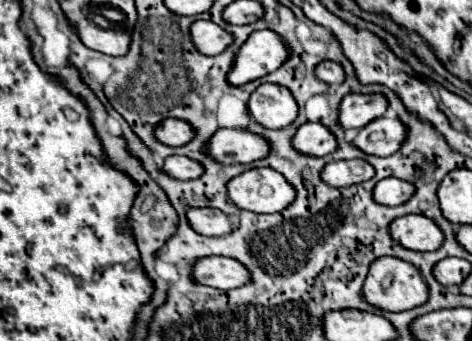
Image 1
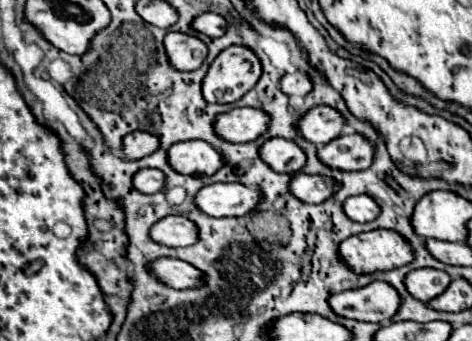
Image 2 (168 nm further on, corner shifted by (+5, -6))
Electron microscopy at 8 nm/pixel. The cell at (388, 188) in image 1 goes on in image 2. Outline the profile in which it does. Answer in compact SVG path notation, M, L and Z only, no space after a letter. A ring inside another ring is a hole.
M360 194L360 196L350 196L344 200L344 214L348 214L348 218L352 218L354 222L364 224L374 220L380 214L380 208L370 196Z

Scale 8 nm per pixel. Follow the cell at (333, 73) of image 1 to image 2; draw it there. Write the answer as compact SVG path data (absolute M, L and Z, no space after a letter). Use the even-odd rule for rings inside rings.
M292 72L292 74L284 74L280 80L280 90L288 96L306 96L312 90L312 84L308 80L306 74L302 72Z

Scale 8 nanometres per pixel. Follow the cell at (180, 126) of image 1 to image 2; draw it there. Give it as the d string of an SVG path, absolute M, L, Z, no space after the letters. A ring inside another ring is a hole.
M142 130L130 132L122 138L122 152L128 160L140 160L140 158L152 154L154 150L158 150L158 146L160 146L158 138L148 132L142 132Z

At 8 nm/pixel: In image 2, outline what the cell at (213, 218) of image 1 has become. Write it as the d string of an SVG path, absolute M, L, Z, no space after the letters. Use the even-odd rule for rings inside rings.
M168 216L150 228L150 238L164 246L190 246L198 240L198 228L182 216Z

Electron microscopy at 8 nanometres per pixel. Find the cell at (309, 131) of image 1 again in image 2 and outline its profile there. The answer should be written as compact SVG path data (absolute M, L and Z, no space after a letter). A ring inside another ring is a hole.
M270 138L260 146L260 158L264 158L264 164L280 174L300 172L306 164L304 152L290 140L284 138Z

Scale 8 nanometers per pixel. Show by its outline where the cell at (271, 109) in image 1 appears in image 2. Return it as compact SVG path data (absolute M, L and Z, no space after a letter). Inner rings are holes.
M232 108L216 116L216 134L226 142L252 142L268 130L268 114L256 108Z

